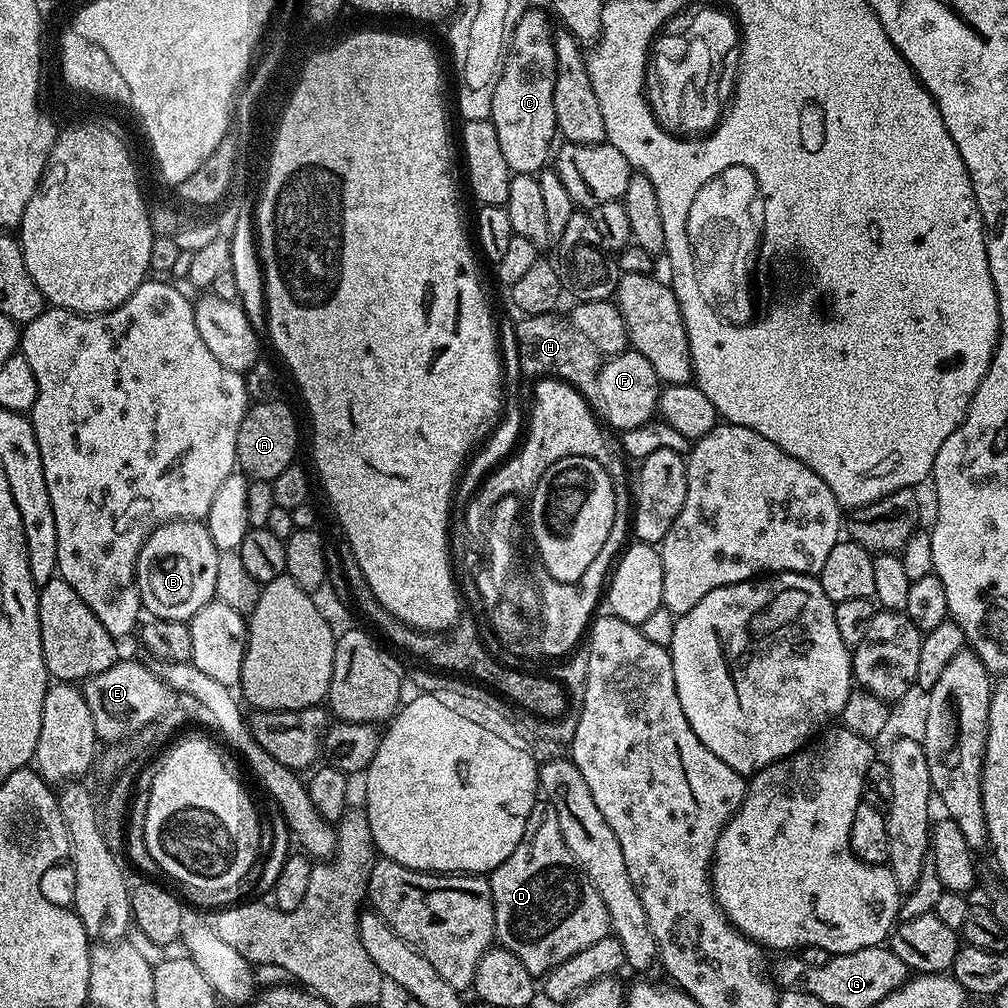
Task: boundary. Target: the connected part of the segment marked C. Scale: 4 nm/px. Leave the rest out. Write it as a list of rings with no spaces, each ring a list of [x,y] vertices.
[[[529,6],[518,18],[514,34],[510,38],[508,53],[502,66],[502,78],[494,90],[492,115],[494,130],[498,130],[498,146],[502,146],[502,158],[506,158],[509,173],[536,176],[545,171],[554,152],[552,139],[557,139],[554,118],[554,58],[553,17],[547,11]]]

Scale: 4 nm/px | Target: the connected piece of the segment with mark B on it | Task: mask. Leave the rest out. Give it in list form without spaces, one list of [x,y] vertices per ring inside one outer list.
[[[171,520],[168,524],[160,524],[157,526],[146,538],[146,542],[142,546],[142,550],[136,559],[136,585],[138,586],[138,594],[140,595],[140,603],[143,611],[147,613],[149,617],[157,620],[182,620],[185,622],[191,620],[193,614],[198,610],[202,610],[202,606],[206,606],[206,602],[213,600],[216,595],[216,591],[214,590],[214,577],[218,571],[219,553],[208,533],[207,523],[198,520]]]

